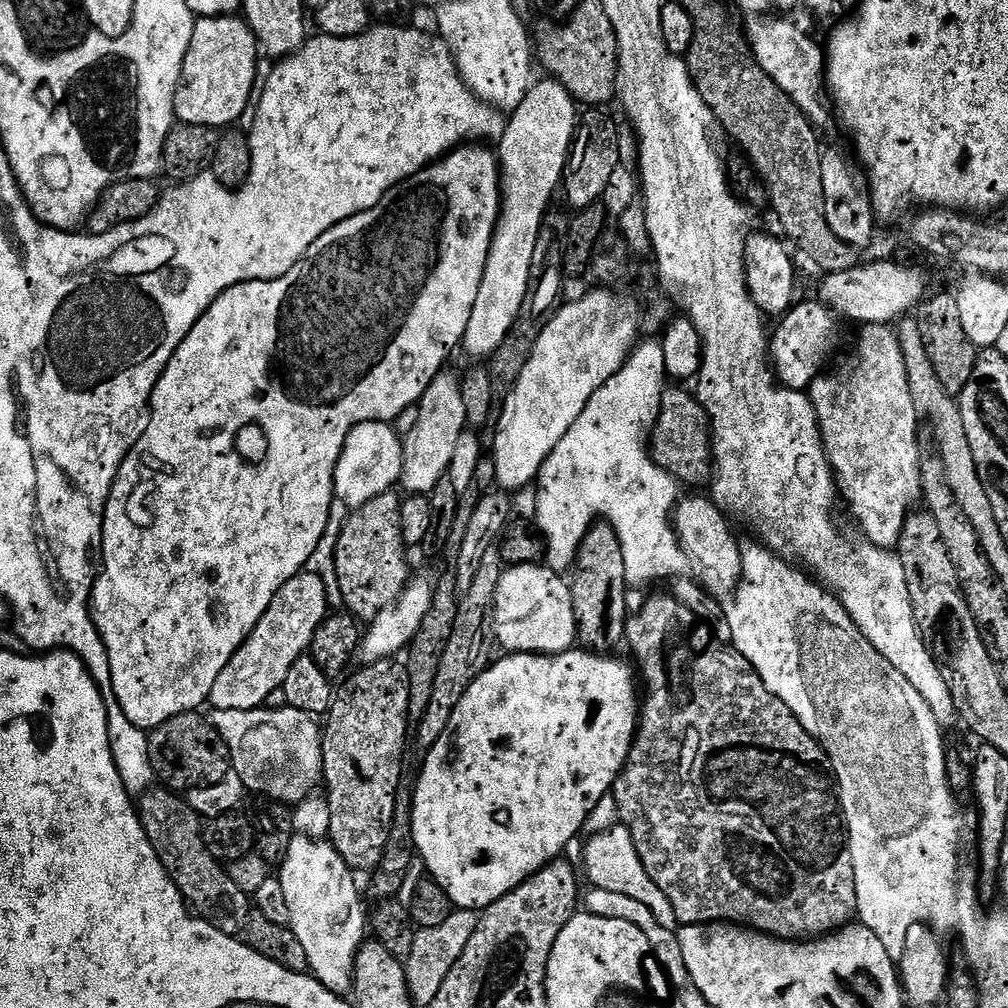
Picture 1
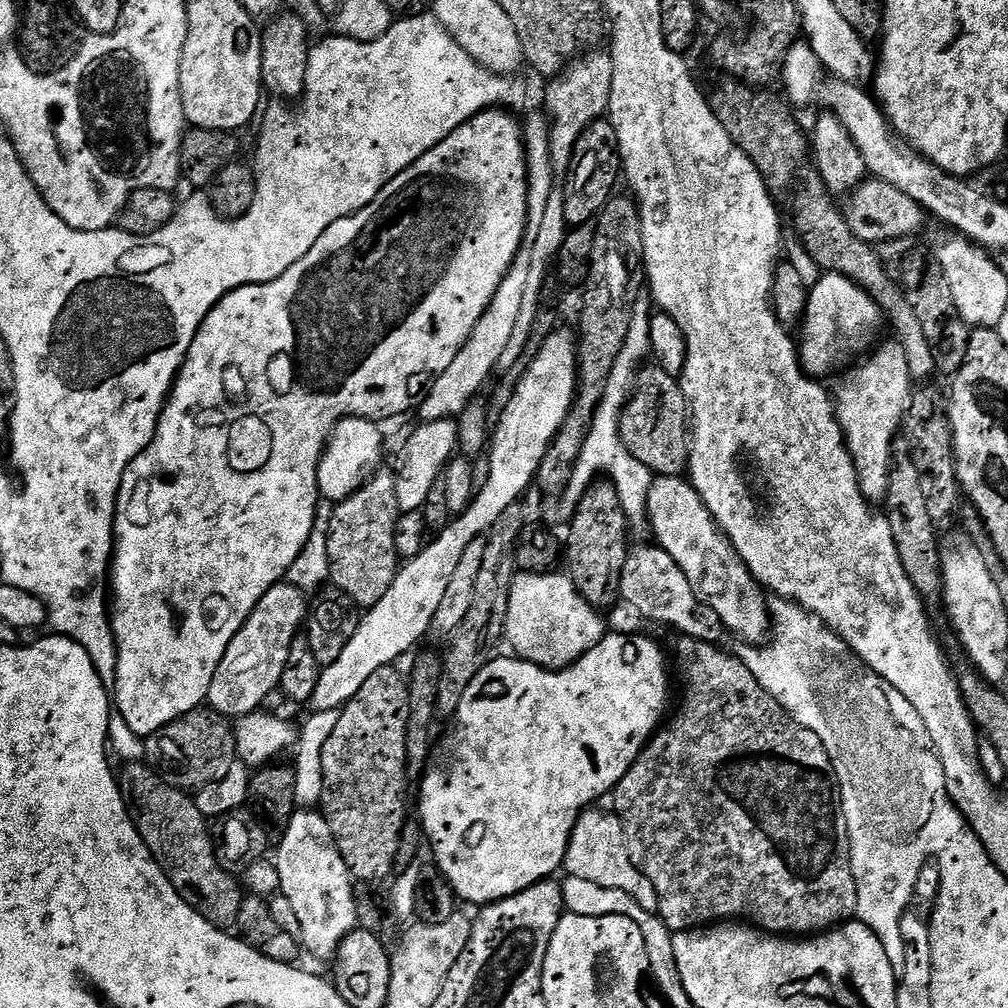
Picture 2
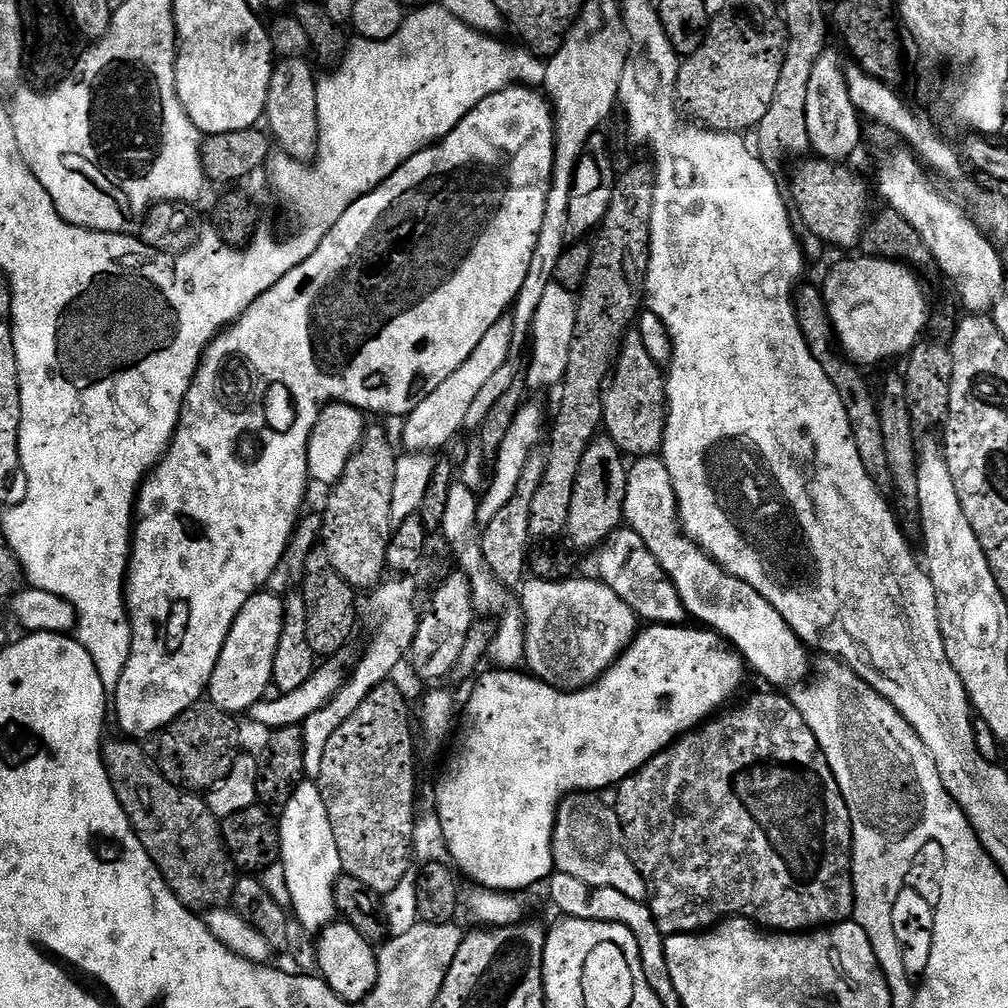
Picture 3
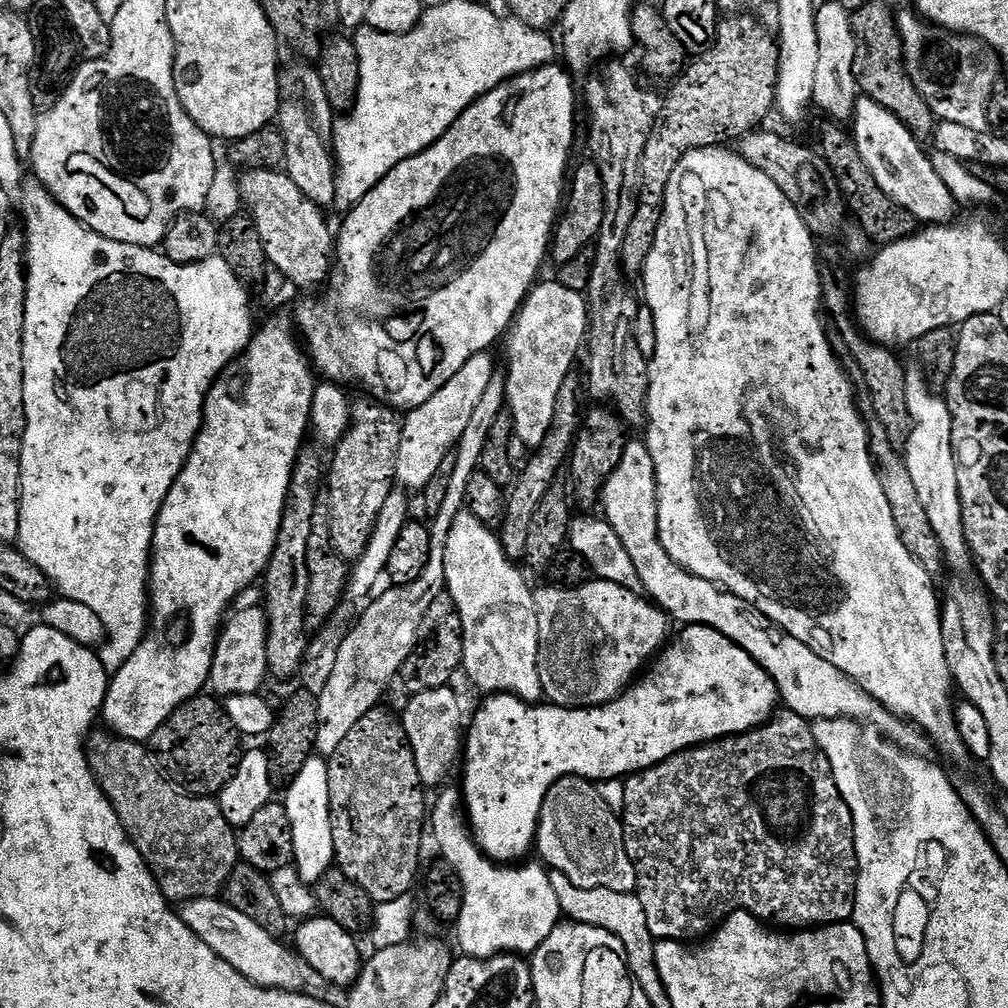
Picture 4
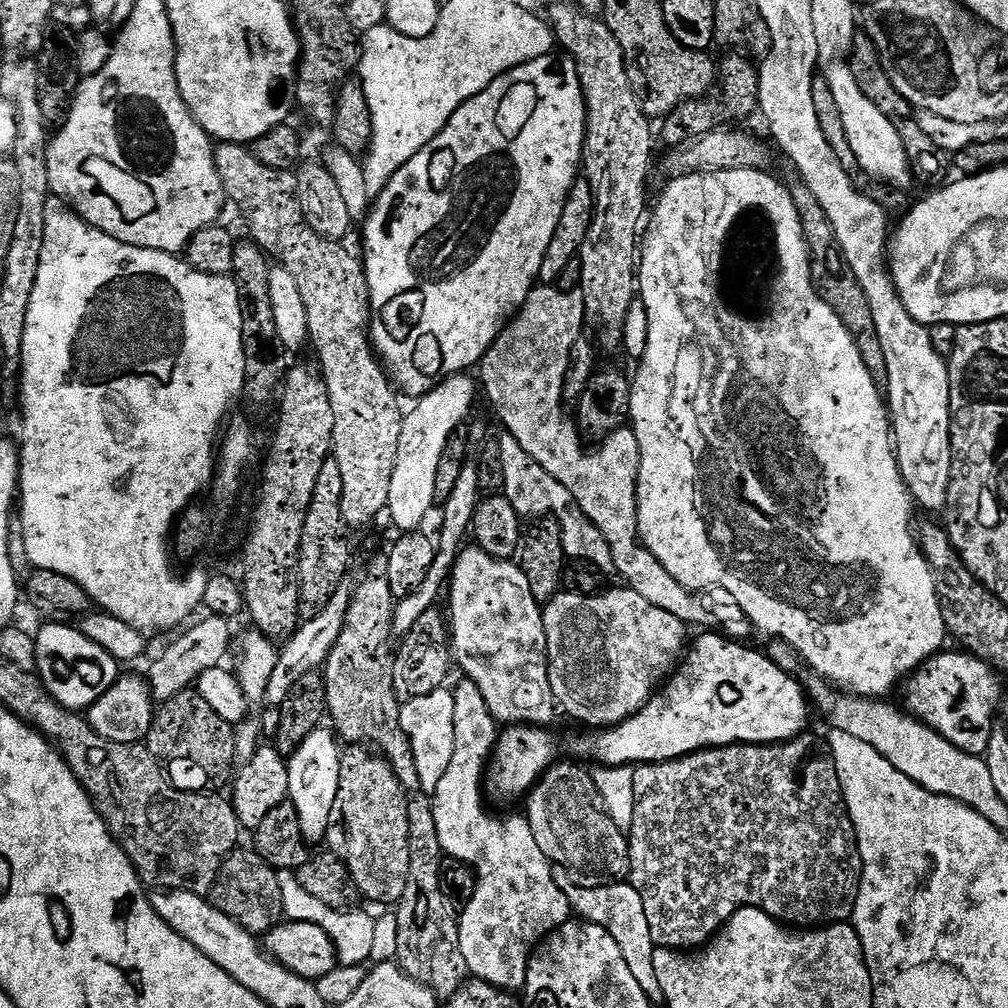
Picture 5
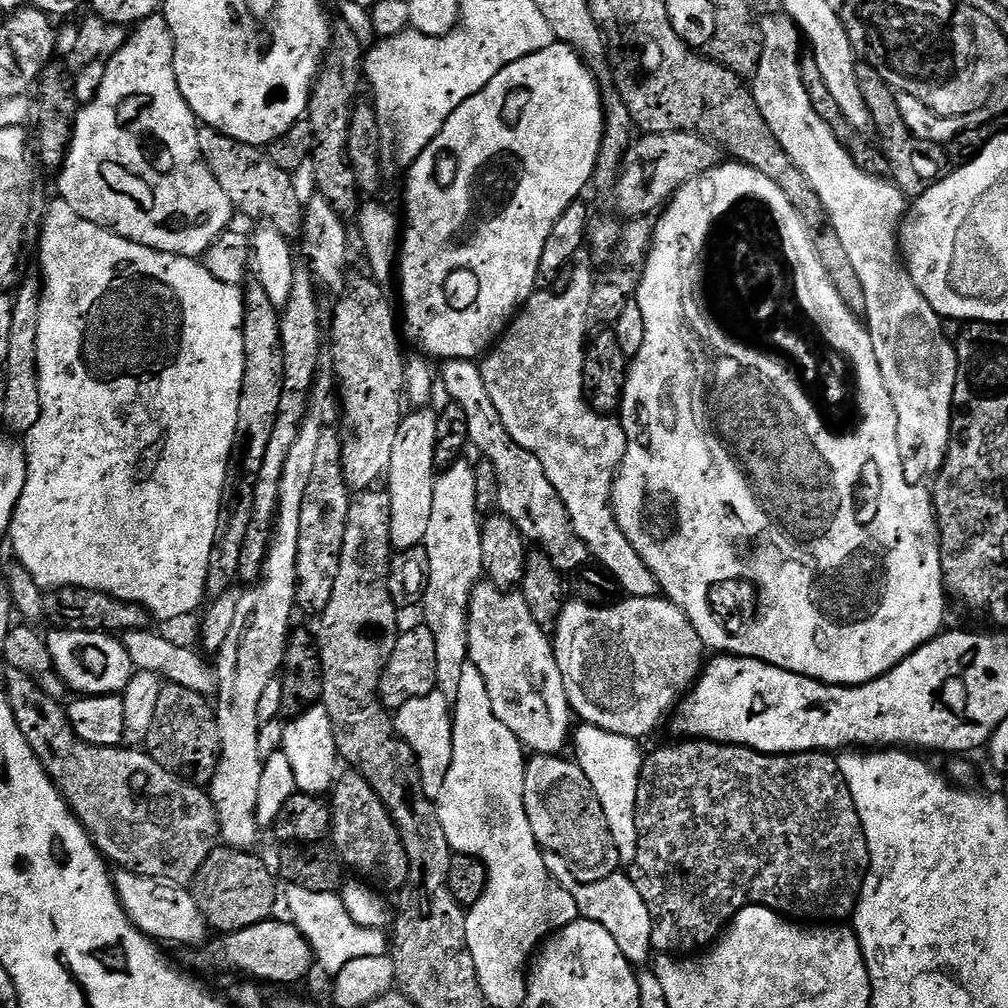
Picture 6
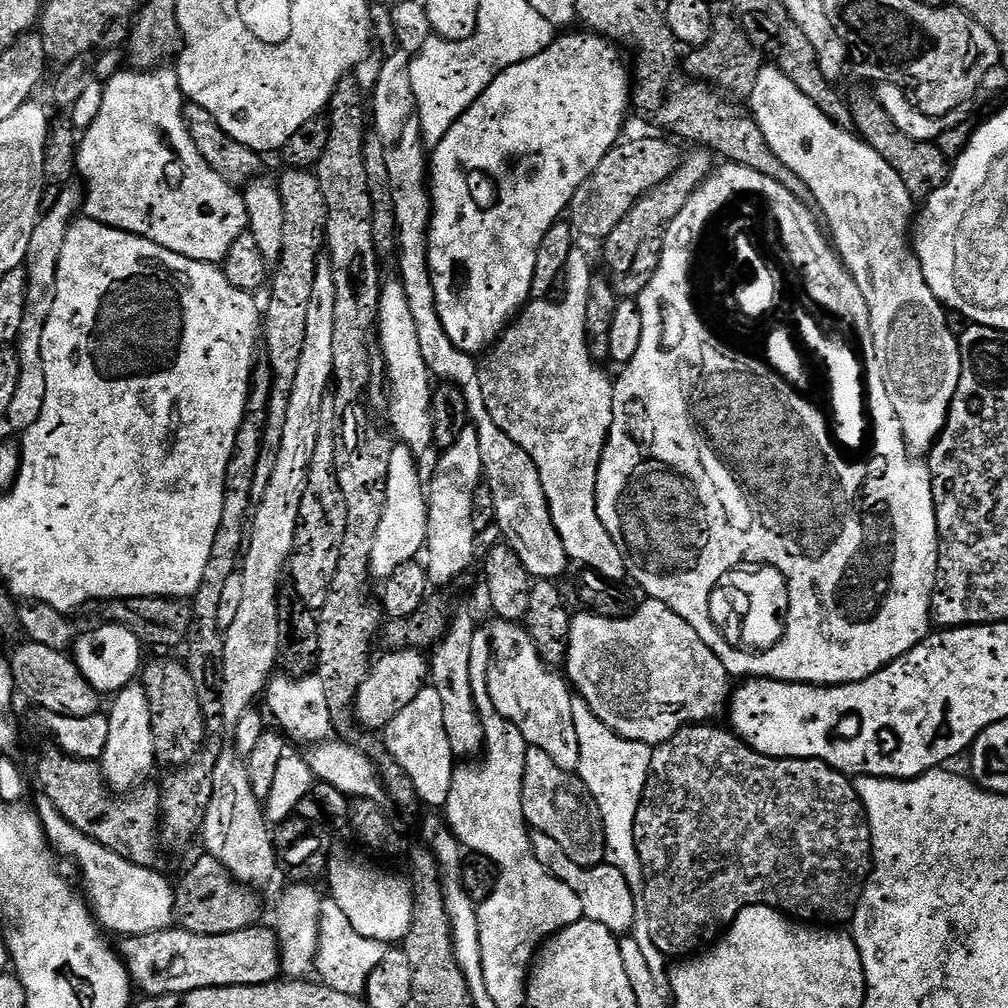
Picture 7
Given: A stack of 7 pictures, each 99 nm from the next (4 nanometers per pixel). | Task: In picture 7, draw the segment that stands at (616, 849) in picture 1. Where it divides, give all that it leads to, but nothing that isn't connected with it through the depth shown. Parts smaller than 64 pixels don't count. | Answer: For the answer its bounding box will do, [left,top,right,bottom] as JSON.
[522,747,608,868]

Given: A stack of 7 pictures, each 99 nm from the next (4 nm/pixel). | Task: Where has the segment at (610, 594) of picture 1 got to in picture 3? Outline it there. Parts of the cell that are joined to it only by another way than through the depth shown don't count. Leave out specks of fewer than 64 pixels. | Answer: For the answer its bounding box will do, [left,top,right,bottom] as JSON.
[566,440,628,549]

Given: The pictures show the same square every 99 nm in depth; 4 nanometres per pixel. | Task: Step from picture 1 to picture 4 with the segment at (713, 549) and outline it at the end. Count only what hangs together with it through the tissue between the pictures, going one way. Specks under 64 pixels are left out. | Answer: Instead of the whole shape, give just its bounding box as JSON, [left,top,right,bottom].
[602,439,930,757]

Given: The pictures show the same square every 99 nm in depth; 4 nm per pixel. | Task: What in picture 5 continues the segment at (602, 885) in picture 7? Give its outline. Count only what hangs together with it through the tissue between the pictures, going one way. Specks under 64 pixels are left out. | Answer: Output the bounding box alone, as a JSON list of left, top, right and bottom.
[553,867,664,1002]

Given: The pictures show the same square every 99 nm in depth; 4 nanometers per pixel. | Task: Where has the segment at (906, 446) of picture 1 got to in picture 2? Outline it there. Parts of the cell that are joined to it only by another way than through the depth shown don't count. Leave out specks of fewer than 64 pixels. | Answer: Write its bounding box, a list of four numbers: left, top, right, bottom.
[834,338,914,502]

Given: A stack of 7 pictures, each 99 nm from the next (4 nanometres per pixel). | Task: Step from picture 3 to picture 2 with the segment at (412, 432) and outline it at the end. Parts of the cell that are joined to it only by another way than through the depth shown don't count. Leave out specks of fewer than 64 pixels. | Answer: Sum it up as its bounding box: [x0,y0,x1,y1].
[418,250,530,421]

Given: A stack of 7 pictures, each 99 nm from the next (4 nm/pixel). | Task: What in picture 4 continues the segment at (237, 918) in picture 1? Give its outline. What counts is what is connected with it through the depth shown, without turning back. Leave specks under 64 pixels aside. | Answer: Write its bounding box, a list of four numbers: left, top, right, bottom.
[87,731,240,902]

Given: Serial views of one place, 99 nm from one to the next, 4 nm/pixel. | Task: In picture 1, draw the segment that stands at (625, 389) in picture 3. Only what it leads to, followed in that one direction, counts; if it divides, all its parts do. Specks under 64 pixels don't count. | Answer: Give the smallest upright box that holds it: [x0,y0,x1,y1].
[650,387,714,485]

